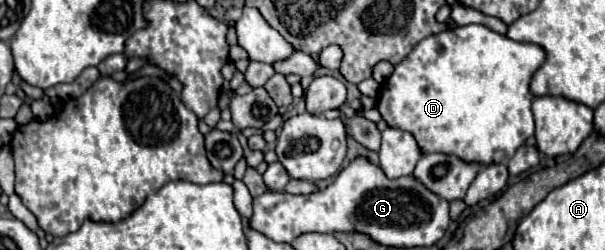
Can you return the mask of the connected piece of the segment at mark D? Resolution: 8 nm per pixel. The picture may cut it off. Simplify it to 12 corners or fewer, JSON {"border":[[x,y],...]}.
{"border":[[425,37],[381,89],[423,153],[503,163],[533,135],[543,47]]}

